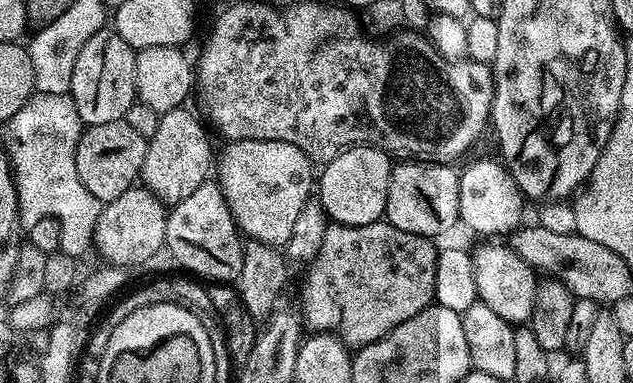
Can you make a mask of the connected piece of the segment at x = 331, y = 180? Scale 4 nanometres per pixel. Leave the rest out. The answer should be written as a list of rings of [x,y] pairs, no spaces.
[[[353,146],[342,150],[318,174],[318,203],[333,223],[341,226],[374,224],[385,217],[393,159],[373,146]]]

